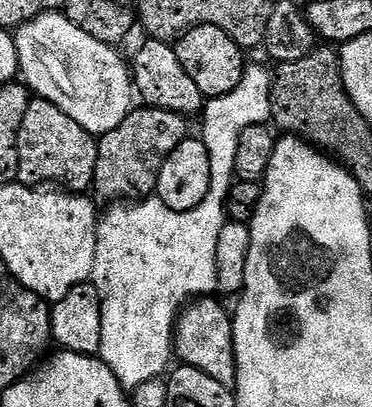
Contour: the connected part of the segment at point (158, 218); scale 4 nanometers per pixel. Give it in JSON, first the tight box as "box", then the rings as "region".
{"box":[91,65,272,389],"region":[[[247,65],[238,76],[233,93],[206,100],[201,112],[201,119],[204,119],[201,138],[211,155],[211,184],[201,205],[188,211],[174,211],[165,206],[158,197],[147,197],[144,198],[147,199],[144,203],[108,206],[111,208],[104,215],[102,212],[98,220],[95,229],[97,253],[91,274],[101,297],[101,349],[98,358],[102,359],[105,365],[109,365],[113,377],[117,377],[124,389],[134,389],[137,385],[145,385],[145,381],[160,378],[172,366],[175,324],[180,311],[191,300],[211,297],[219,291],[215,242],[217,237],[221,237],[223,226],[229,222],[227,194],[236,178],[237,141],[241,141],[241,133],[245,133],[245,129],[249,129],[253,123],[266,124],[270,120],[272,78],[270,70]]]}

